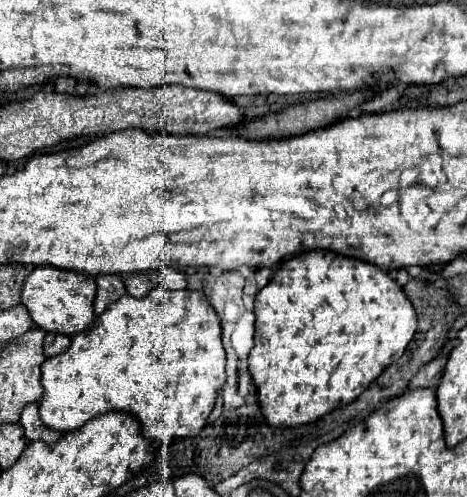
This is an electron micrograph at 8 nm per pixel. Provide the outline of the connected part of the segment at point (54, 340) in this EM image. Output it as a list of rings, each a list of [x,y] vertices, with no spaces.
[[[49,332],[49,334],[45,336],[45,342],[43,342],[43,346],[45,346],[45,354],[47,354],[47,356],[61,354],[63,350],[67,350],[69,342],[71,342],[69,336],[65,336],[65,334],[51,334],[51,332]]]

